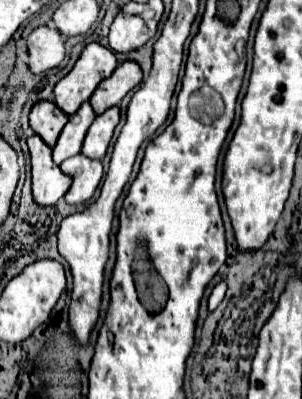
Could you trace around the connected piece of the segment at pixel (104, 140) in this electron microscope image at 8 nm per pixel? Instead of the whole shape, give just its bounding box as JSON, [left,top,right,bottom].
[82,106,120,160]

